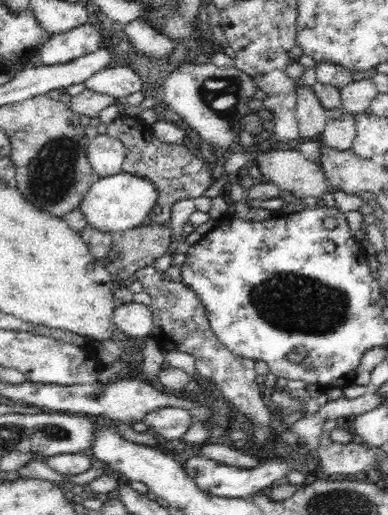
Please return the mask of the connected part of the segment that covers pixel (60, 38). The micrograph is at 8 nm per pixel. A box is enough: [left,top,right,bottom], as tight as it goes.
[40,25,100,66]

